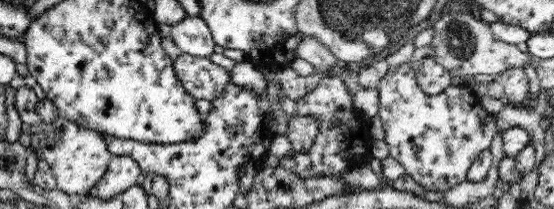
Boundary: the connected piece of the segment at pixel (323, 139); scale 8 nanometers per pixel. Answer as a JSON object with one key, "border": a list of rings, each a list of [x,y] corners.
{"border":[[[339,71],[325,74],[318,85],[299,100],[296,100],[298,116],[314,116],[318,120],[318,135],[306,153],[290,151],[286,157],[280,160],[280,166],[292,174],[296,174],[302,180],[338,176],[347,170],[352,170],[356,165],[369,164],[373,139],[370,136],[370,123],[358,111],[353,97],[348,92],[348,86],[340,78]]]}

